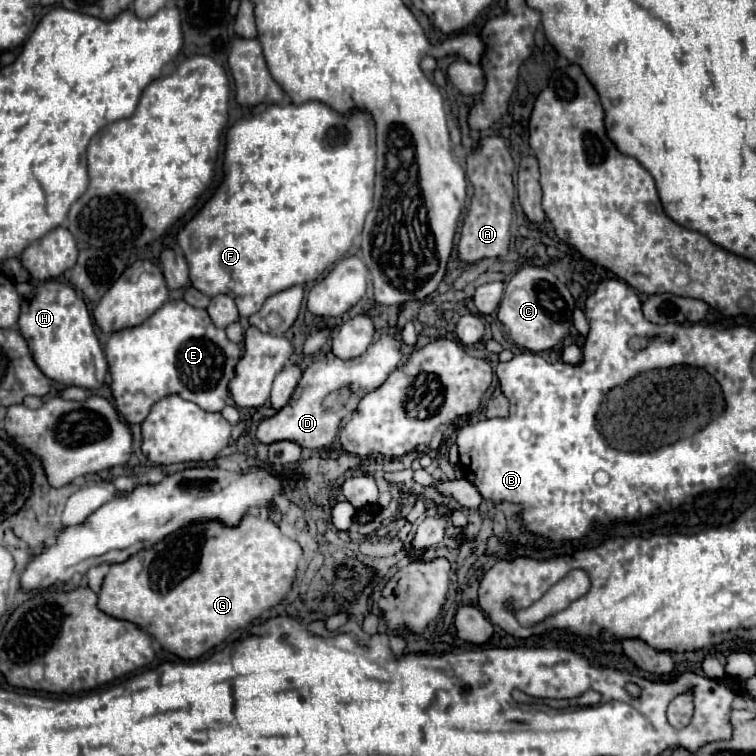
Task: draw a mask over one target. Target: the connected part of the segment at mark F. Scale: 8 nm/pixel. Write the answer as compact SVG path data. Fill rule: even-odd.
M307 101L303 105L293 105L288 103L282 105L270 105L260 114L255 114L247 118L239 119L237 123L233 123L227 131L225 137L225 179L223 183L217 187L215 195L201 207L201 211L195 215L195 219L191 219L187 225L183 225L183 229L177 233L177 243L183 249L183 255L187 259L189 265L189 277L191 283L197 291L205 293L207 297L215 297L219 293L231 295L237 303L239 315L241 317L251 317L255 311L259 311L259 307L265 303L267 297L293 287L293 285L305 285L315 281L327 267L331 267L335 261L339 261L341 257L345 257L345 253L349 251L353 237L361 233L363 229L363 221L365 215L369 213L369 209L373 207L373 181L375 181L375 127L373 127L373 119L367 113L355 113L349 117L333 111L331 107L317 103L317 101Z

